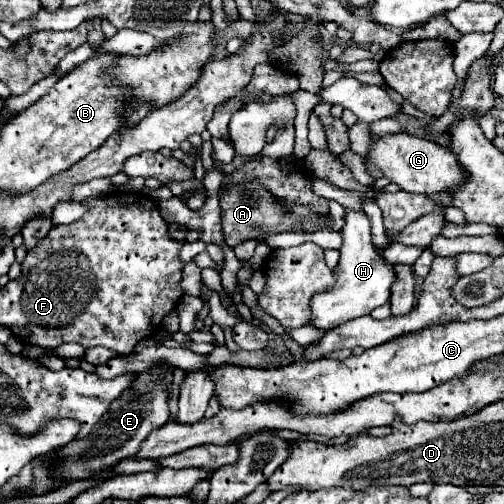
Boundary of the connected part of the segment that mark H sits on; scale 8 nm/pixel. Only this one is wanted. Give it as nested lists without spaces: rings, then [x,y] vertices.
[[[346,208],[344,226],[342,226],[344,244],[340,248],[340,264],[336,266],[338,280],[328,292],[320,292],[312,296],[312,320],[310,324],[316,328],[334,328],[348,320],[370,314],[374,308],[386,304],[390,300],[392,284],[396,282],[394,266],[388,264],[380,254],[376,254],[370,240],[370,220],[362,210]]]

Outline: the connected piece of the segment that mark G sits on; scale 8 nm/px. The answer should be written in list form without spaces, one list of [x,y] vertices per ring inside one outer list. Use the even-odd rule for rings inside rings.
[[[396,132],[374,138],[368,148],[366,162],[378,166],[380,172],[390,182],[398,184],[406,192],[420,192],[420,194],[448,192],[464,180],[464,172],[460,170],[456,156],[448,148],[442,148],[440,144],[412,136],[408,132]]]

